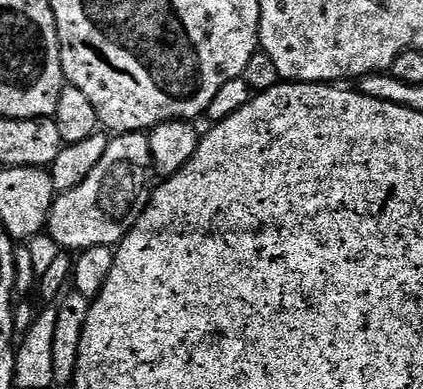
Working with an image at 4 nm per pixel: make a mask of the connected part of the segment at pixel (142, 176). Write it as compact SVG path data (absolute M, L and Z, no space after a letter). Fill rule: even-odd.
M146 135L140 136L138 138L139 142L135 141L137 139L111 139L108 140L107 150L105 155L101 155L101 163L97 163L97 167L93 167L93 171L89 171L89 175L85 179L85 183L81 183L77 187L73 187L69 191L58 194L55 201L51 204L51 210L47 216L47 227L45 230L46 236L51 236L53 240L59 244L58 248L63 251L82 251L88 249L89 247L105 247L110 245L112 247L118 246L120 241L125 239L125 235L129 235L129 231L137 223L137 219L141 219L141 215L147 210L147 205L151 201L151 195L153 192L153 184L151 185L151 180L156 180L157 174L155 171L155 164L153 163L153 151L149 151L149 139Z

